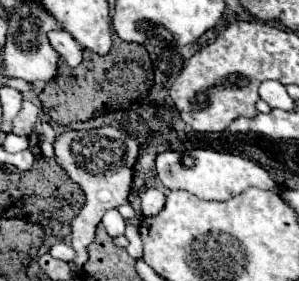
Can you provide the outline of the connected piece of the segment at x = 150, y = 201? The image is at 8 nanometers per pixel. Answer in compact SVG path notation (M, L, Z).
M150 188L144 194L140 194L140 200L142 200L142 214L144 216L154 216L166 204L166 194L158 188Z

